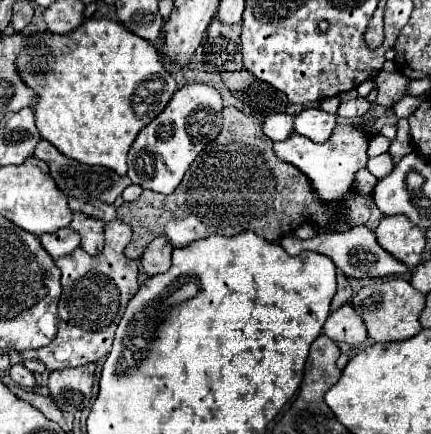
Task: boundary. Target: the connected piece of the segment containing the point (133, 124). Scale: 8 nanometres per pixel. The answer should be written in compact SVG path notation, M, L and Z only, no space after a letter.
M93 17L89 21L85 21L85 25L81 25L81 29L75 29L73 33L67 33L67 35L53 35L51 39L39 43L37 47L33 47L33 41L31 41L31 45L17 57L17 69L21 73L21 79L31 89L35 89L35 93L39 93L39 103L35 107L35 123L37 123L37 129L39 129L41 137L47 139L49 143L53 143L57 149L61 149L61 153L65 153L67 157L73 157L75 161L81 161L85 165L103 165L107 169L113 169L117 175L127 175L127 163L125 163L125 159L127 159L129 145L133 143L133 139L137 137L137 133L145 125L149 125L149 121L153 121L153 117L157 117L157 113L161 113L161 109L165 109L165 105L169 103L169 99L177 91L177 81L165 69L163 57L161 57L159 49L153 43L137 37L135 33L131 33L129 29L125 29L117 21L105 21L105 19L93 19Z

